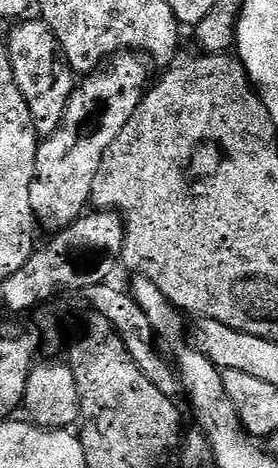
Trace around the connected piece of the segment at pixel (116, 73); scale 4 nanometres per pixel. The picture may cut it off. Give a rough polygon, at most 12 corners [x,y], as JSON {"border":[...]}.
{"border":[[117,54],[39,141],[29,198],[48,234],[85,215],[149,65]]}

